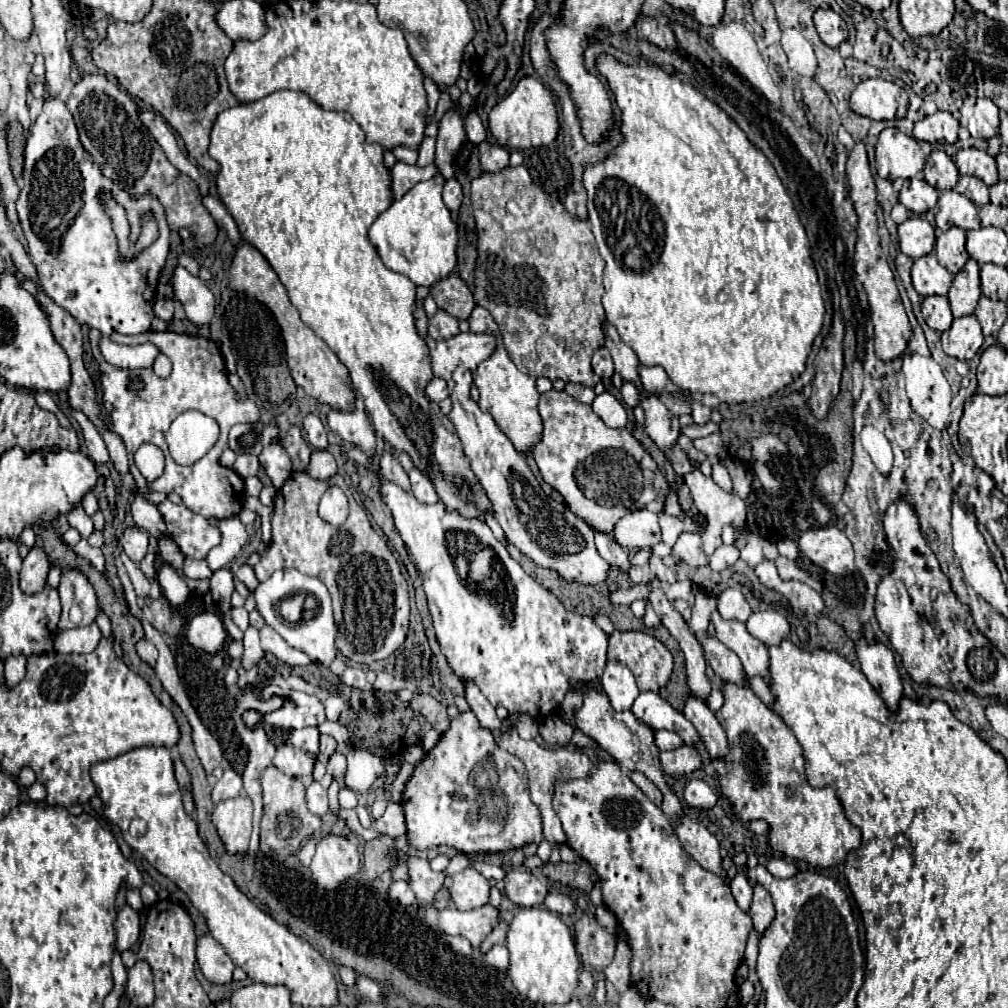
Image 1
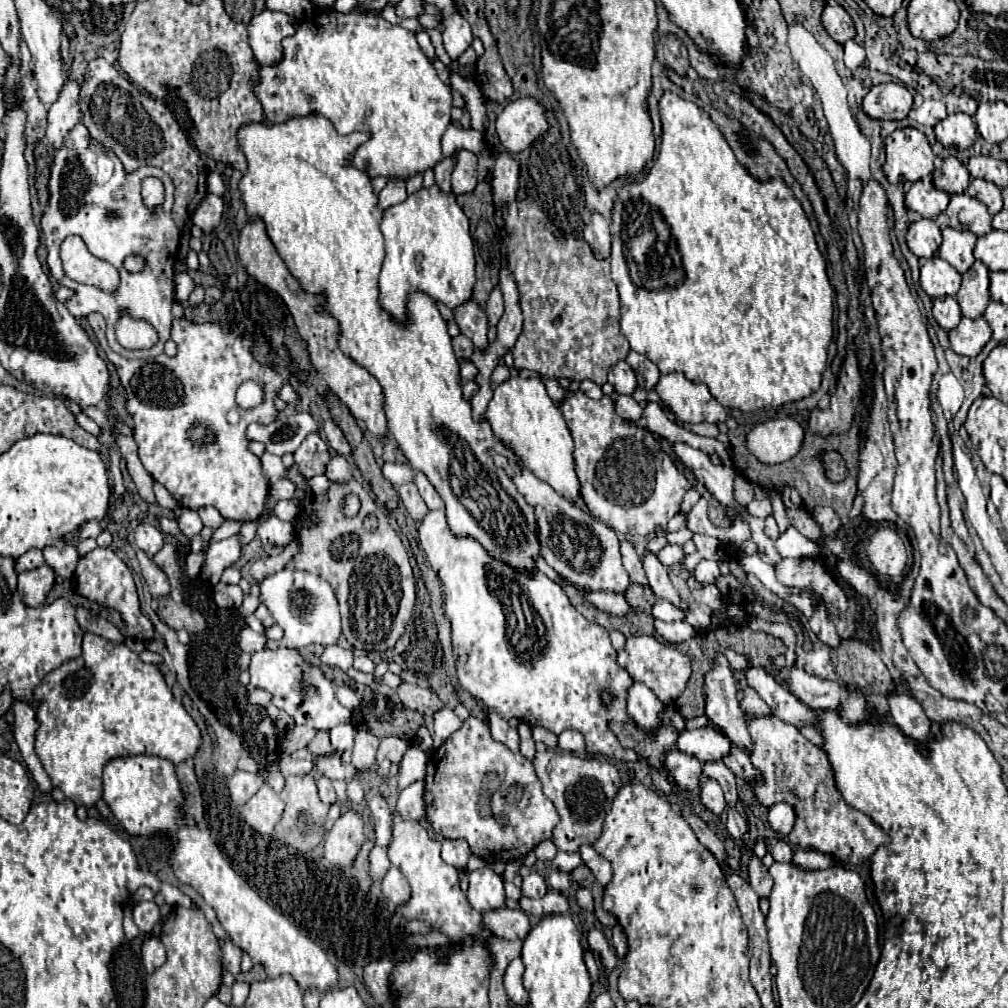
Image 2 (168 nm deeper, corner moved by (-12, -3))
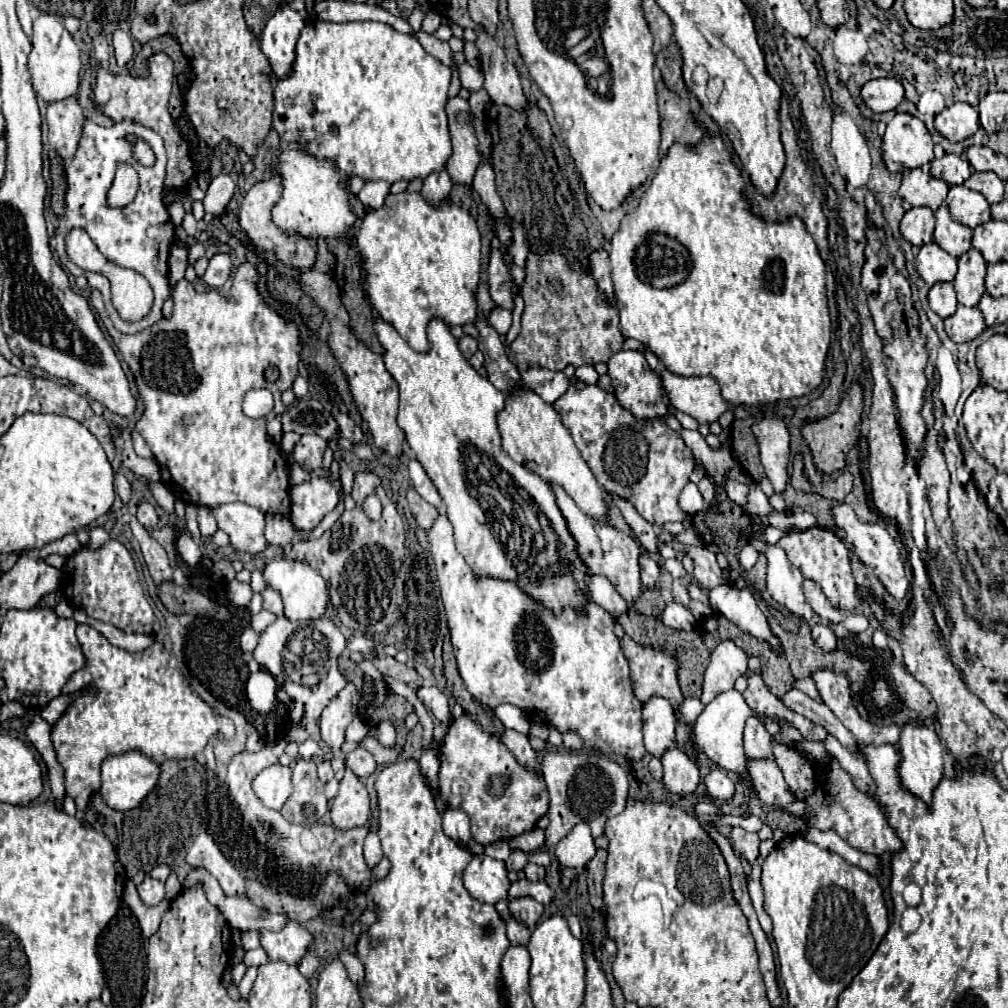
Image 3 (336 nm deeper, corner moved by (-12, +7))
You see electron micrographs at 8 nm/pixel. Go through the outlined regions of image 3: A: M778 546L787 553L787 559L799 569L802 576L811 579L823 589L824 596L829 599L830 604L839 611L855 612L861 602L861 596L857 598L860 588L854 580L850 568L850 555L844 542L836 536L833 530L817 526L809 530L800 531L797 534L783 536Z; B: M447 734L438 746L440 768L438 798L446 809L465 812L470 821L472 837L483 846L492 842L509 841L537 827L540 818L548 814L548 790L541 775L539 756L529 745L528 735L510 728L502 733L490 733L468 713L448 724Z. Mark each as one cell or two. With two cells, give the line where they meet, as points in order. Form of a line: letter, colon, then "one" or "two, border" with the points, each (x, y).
A: one
B: two, border (499, 734), (500, 741), (512, 755), (519, 762), (530, 767), (540, 775)

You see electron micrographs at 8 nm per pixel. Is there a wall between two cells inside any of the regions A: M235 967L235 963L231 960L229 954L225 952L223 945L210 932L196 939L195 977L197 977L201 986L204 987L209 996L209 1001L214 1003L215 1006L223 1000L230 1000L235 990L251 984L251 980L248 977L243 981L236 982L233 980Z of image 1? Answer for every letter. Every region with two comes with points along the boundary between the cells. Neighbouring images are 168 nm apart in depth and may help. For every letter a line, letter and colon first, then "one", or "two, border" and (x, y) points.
A: two, border (196, 960), (200, 972), (210, 982), (226, 984), (233, 980)

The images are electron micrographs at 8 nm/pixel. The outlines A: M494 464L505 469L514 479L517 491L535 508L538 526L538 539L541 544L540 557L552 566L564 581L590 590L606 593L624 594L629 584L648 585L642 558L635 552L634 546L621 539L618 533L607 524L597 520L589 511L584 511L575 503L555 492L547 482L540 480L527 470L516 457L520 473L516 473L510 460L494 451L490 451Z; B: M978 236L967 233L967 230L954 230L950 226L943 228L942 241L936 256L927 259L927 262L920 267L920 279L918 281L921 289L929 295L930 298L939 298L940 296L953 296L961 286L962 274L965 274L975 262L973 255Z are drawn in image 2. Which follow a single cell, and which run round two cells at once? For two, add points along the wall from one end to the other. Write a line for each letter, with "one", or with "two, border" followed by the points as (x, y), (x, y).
A: two, border (620, 540), (619, 548), (622, 566), (632, 582)
B: two, border (937, 255), (946, 260), (961, 275)

